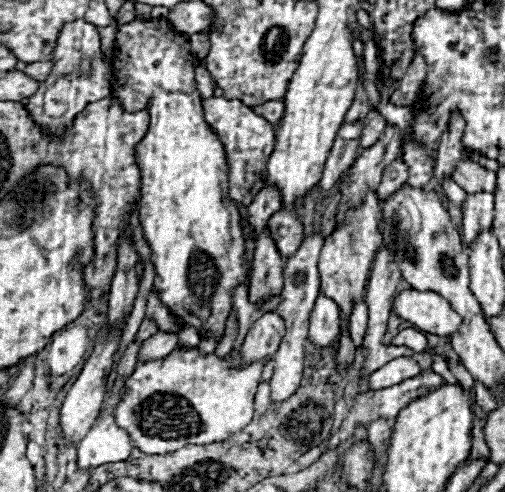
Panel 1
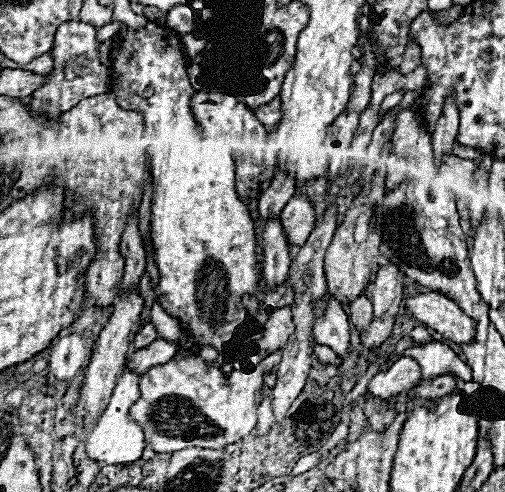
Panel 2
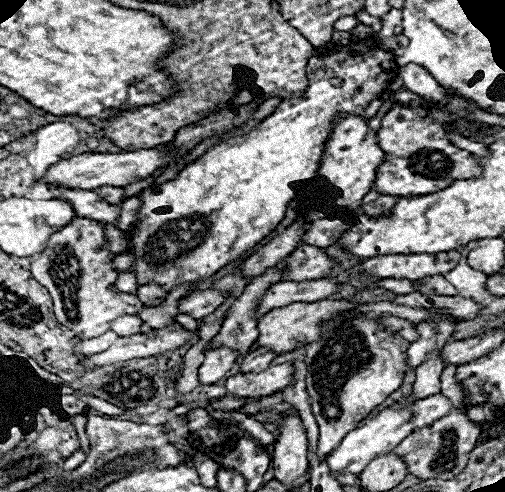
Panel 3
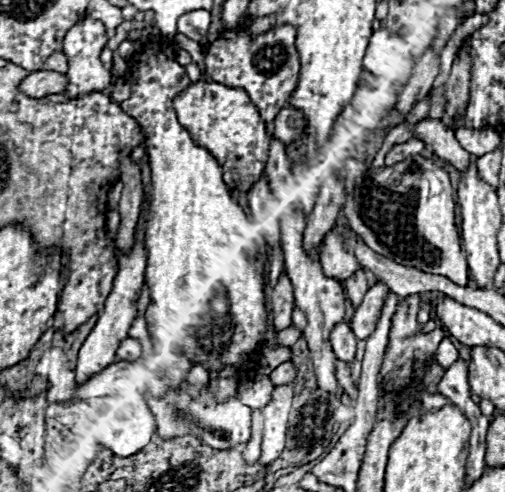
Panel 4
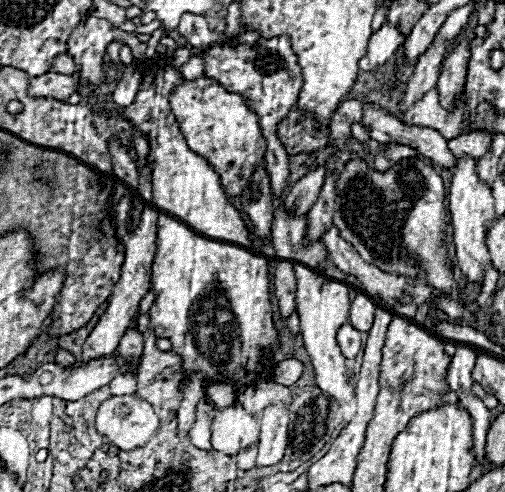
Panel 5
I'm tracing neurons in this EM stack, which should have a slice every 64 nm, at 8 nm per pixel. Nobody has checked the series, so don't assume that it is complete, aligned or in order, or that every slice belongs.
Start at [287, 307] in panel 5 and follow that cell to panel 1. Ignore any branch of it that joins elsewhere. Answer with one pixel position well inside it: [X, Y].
[264, 337]

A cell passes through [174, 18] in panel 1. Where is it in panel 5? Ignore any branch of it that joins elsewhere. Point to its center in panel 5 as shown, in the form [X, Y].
[194, 28]

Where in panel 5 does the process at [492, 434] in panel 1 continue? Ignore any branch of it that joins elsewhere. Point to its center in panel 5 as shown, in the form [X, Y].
[504, 438]

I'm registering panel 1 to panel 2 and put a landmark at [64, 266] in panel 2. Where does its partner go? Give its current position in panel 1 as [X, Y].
[58, 265]

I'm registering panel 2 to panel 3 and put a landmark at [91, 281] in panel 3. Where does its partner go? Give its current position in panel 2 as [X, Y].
[204, 403]

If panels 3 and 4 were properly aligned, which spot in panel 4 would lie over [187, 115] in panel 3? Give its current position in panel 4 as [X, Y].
[104, 238]

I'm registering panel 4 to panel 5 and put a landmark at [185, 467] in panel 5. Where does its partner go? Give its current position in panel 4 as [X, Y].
[186, 468]

